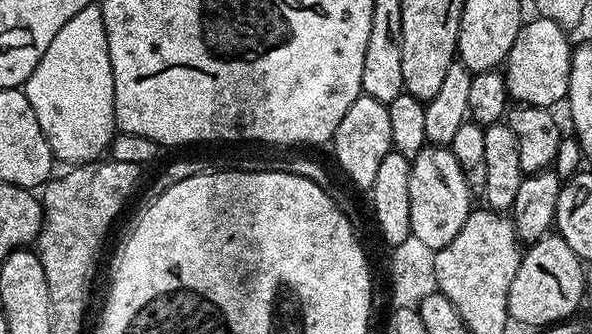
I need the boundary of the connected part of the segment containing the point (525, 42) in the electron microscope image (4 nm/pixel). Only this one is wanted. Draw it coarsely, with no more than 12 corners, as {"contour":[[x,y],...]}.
{"contour":[[536,16],[505,62],[507,95],[555,107],[567,95],[572,42]]}

